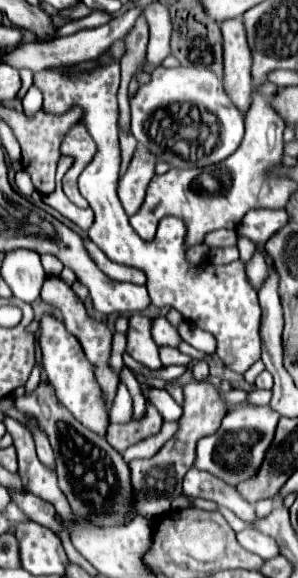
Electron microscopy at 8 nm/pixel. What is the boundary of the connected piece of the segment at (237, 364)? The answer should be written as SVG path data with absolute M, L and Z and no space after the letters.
M108 62L104 66L92 68L88 72L58 72L56 68L46 68L34 74L34 84L44 94L42 110L54 116L66 114L70 108L78 106L82 110L82 124L96 142L96 154L92 162L80 174L78 186L82 196L90 202L96 214L92 228L88 230L90 240L114 262L136 266L146 272L148 294L158 308L176 308L184 320L196 322L198 328L210 332L216 338L218 358L234 372L244 374L256 360L260 360L260 306L256 290L250 286L244 264L232 262L226 266L214 266L202 262L198 266L188 264L184 254L184 222L178 218L164 218L160 222L158 234L152 242L142 242L138 234L128 224L128 216L116 194L118 172L120 172L120 142L118 142L118 102L116 92L120 84L120 66Z

